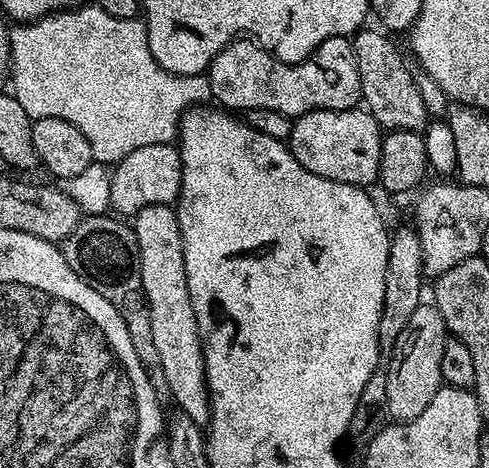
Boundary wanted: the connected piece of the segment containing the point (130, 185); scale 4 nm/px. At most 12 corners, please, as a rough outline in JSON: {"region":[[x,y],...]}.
{"region":[[173,144],[139,146],[110,180],[117,214],[172,205],[181,192]]}

